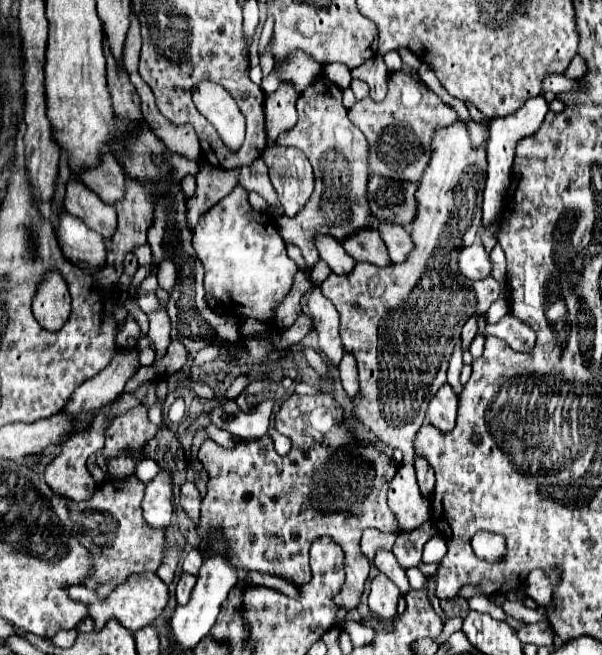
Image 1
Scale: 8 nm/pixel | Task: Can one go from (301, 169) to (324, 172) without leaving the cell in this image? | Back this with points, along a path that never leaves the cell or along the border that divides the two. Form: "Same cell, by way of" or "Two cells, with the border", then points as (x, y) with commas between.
Two cells, with the border (276, 143), (284, 147), (295, 147), (303, 151), (311, 163), (314, 174), (314, 190), (306, 206), (293, 217), (282, 213)

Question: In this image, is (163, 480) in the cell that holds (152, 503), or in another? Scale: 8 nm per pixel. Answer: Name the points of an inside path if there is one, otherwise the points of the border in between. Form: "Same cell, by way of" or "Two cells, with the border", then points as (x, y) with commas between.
Same cell, by way of (163, 493)

